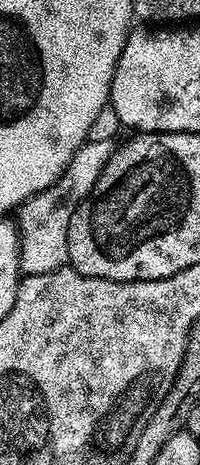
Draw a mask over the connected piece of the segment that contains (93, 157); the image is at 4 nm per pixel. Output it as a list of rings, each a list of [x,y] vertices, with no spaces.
[[[85,141],[74,153],[74,157],[68,162],[68,167],[60,174],[52,186],[45,191],[39,191],[34,197],[30,197],[18,208],[18,234],[20,237],[20,269],[24,275],[37,275],[38,273],[50,273],[65,266],[69,262],[68,257],[68,230],[72,214],[76,207],[94,189],[96,179],[109,156],[114,150],[113,141]]]

